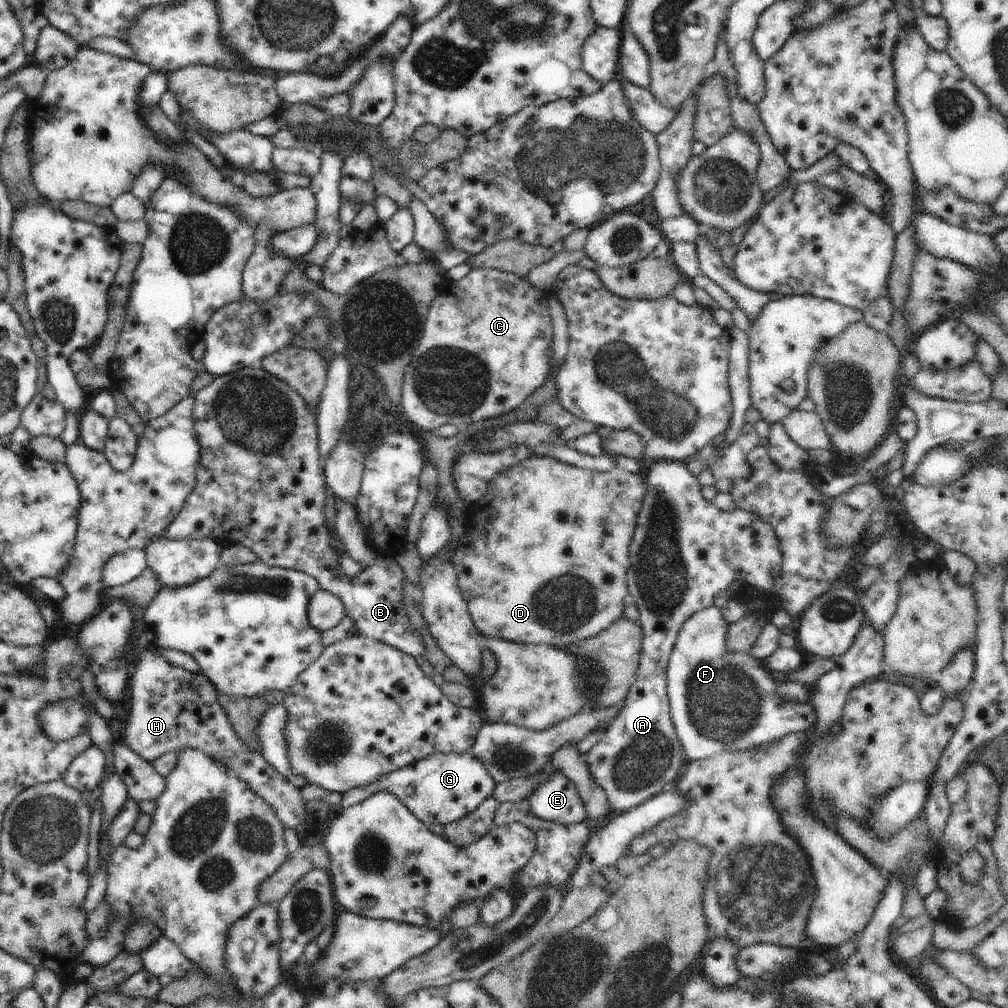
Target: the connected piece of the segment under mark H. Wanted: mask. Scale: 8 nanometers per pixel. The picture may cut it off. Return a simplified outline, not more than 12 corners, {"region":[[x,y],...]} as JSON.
{"region":[[144,650],[130,676],[128,748],[154,763],[202,750],[282,825],[301,788],[235,734],[212,682]]}

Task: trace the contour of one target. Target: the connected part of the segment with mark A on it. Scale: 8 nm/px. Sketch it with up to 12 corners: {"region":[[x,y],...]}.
{"region":[[659,460],[628,552],[634,684],[585,757],[614,811],[688,762],[666,678],[681,627],[784,558],[756,514]]}

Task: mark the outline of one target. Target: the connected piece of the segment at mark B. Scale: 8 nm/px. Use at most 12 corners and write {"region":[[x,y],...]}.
{"region":[[255,365],[194,396],[196,488],[162,536],[304,572],[426,652],[393,557],[344,578],[318,414]]}

